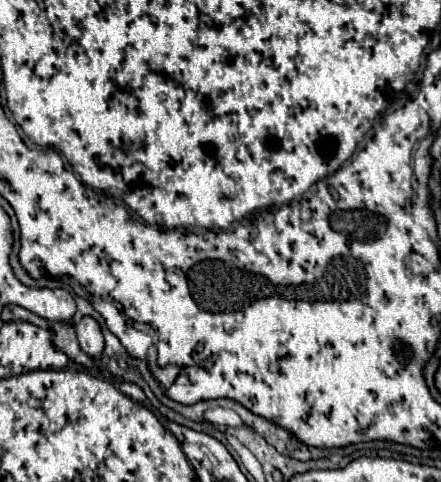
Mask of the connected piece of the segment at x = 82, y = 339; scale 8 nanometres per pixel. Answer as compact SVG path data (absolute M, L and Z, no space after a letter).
M84 316L78 324L76 324L76 334L78 334L78 342L80 348L94 360L102 358L104 352L104 336L102 330L98 326L98 322L90 316Z

